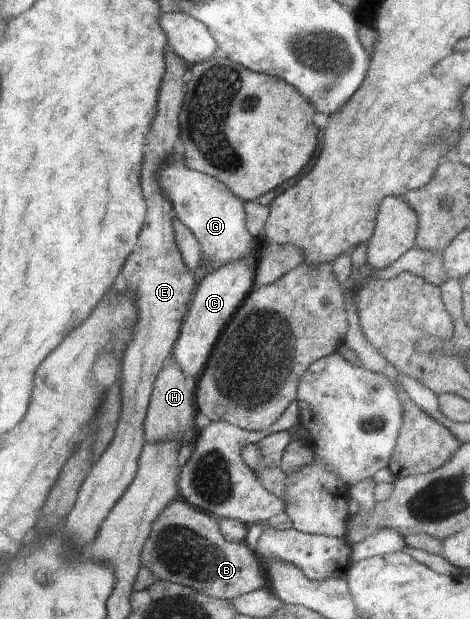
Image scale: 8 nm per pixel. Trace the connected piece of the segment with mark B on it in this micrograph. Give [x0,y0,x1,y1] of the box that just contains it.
[140,499,268,601]

